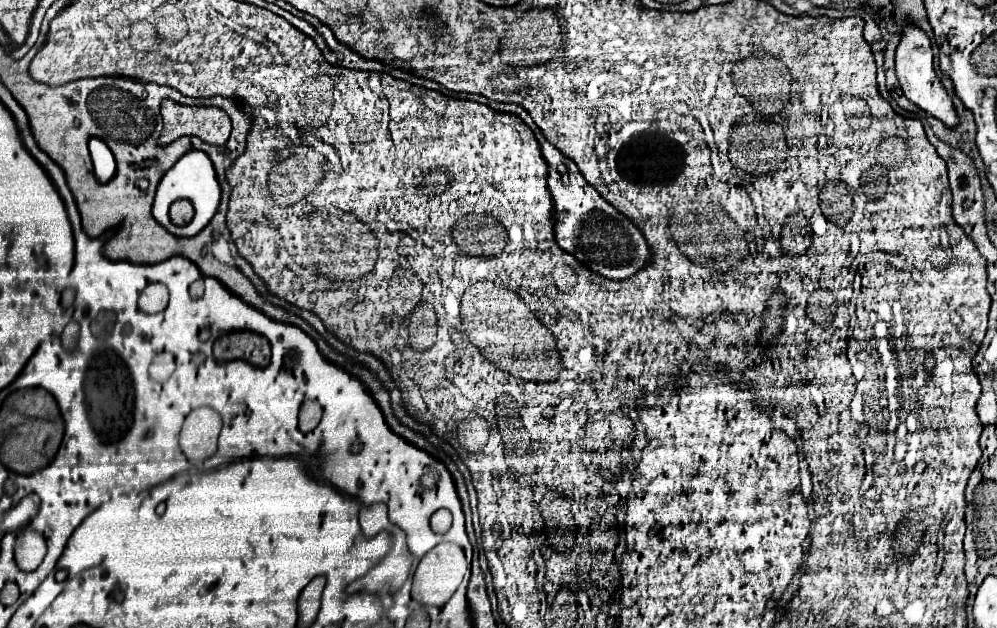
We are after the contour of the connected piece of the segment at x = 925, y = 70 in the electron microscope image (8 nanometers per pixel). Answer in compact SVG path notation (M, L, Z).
M908 22L902 30L900 36L900 44L896 48L896 76L898 82L902 86L904 96L914 102L916 106L920 106L926 114L942 120L946 126L956 126L958 118L956 118L956 110L954 104L950 100L950 96L946 94L940 78L934 74L934 66L932 66L932 48L930 48L930 38L928 34L918 28L914 22Z

